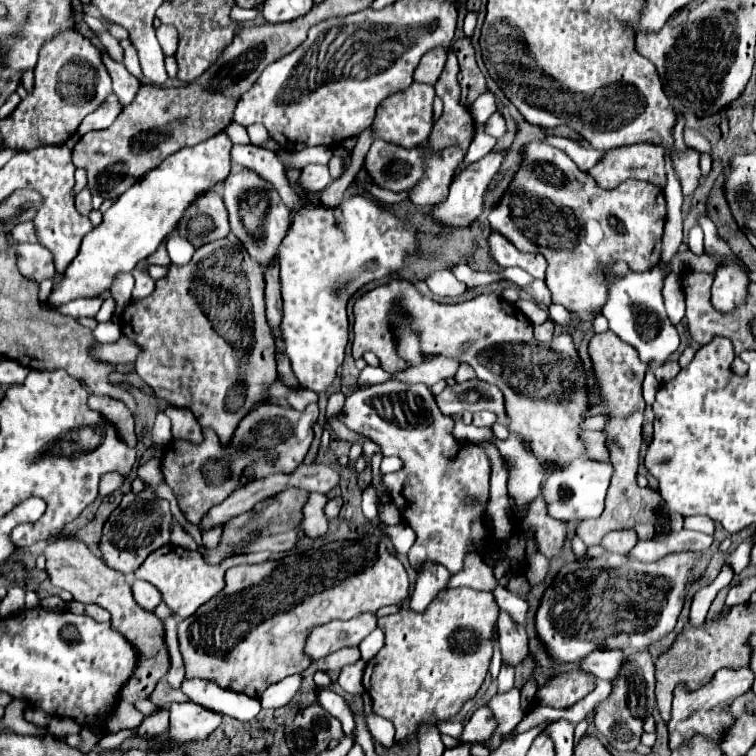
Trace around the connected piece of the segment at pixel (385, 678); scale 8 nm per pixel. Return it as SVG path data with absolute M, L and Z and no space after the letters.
M467 587L441 591L423 613L401 609L395 615L379 619L385 633L385 647L367 663L363 687L373 695L373 713L389 719L395 727L395 739L403 739L417 731L419 723L435 723L435 719L451 719L461 707L479 691L493 653L495 623L499 607L489 591L475 591Z

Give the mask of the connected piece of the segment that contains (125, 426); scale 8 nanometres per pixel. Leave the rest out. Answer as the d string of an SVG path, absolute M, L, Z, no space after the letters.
M89 395L89 407L99 411L101 415L105 415L111 423L115 423L115 427L117 427L117 431L119 431L119 435L123 437L125 443L129 443L131 447L137 445L135 431L133 431L133 415L125 407L123 401L117 401L117 399L111 399L111 397Z

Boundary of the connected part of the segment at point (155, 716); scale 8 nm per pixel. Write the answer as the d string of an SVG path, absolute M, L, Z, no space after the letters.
M161 707L141 721L141 725L137 727L137 733L139 733L139 737L155 737L155 735L167 731L165 727L169 727L169 713L167 713L167 709Z

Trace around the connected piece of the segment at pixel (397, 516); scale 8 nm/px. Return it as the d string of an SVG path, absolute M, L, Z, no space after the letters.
M388 502L379 509L379 518L388 526L397 525L403 520L403 516L393 502Z

